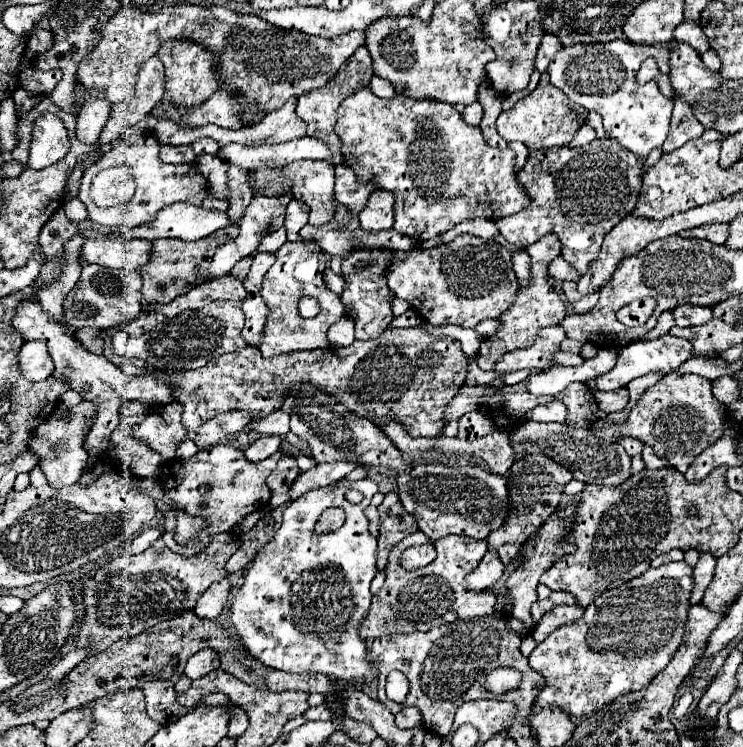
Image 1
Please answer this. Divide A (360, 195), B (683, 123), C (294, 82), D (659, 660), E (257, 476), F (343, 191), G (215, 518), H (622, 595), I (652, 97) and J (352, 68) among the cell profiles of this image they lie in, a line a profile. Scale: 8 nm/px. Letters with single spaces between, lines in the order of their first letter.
A F
B
C
D H
E G
I
J

